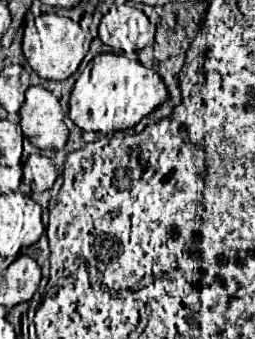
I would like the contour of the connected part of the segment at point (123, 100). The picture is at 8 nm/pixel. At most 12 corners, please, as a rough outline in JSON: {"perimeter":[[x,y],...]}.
{"perimeter":[[98,54],[70,94],[84,132],[134,128],[170,100],[160,74]]}

